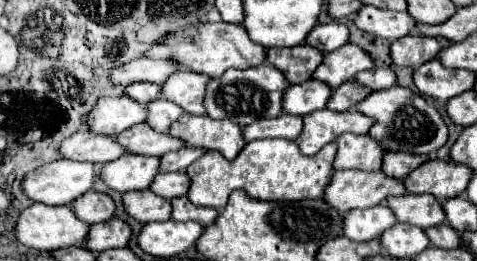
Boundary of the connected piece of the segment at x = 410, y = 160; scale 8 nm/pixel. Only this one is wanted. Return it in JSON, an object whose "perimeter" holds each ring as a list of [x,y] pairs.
{"perimeter":[[[385,154],[383,156],[383,172],[389,178],[405,178],[411,170],[415,170],[415,166],[419,166],[421,162],[429,160],[427,156],[415,156],[415,154]]]}

